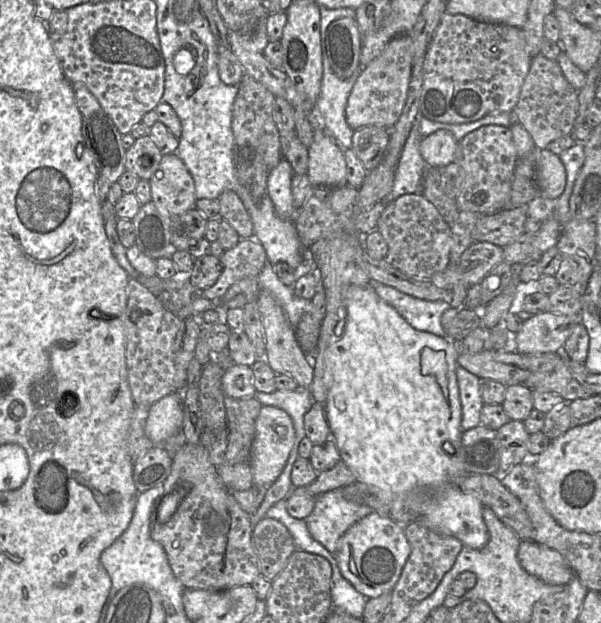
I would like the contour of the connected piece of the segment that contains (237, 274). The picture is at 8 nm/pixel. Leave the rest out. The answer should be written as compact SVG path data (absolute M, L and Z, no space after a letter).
M254 235L249 239L241 239L235 247L224 251L219 259L222 272L217 282L198 291L204 298L214 302L220 301L236 282L248 277L258 277L267 262L265 249Z

